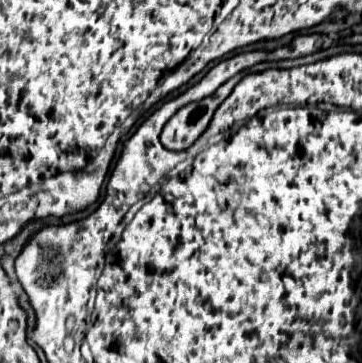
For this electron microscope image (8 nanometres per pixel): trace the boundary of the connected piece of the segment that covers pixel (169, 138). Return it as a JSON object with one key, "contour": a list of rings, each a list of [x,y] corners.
{"contour":[[[236,74],[228,82],[224,82],[212,96],[206,96],[198,102],[190,102],[182,106],[162,128],[160,140],[168,150],[186,150],[192,142],[206,130],[214,110],[224,102],[224,98],[232,92],[232,88],[242,80],[244,74]]]}

